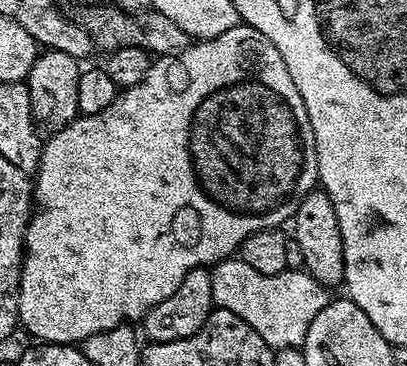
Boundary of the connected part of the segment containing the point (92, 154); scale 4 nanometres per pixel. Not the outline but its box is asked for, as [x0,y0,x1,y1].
[19,22,319,346]

